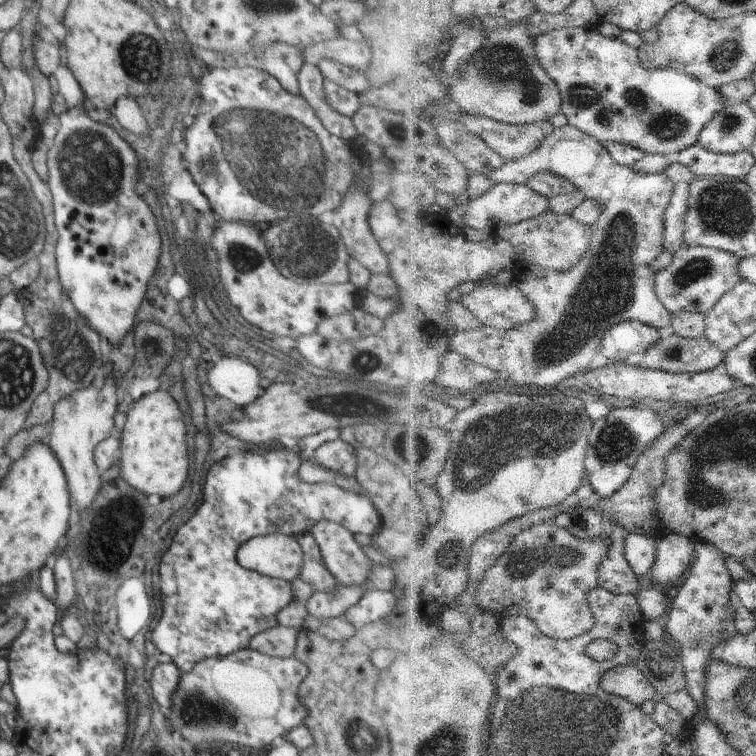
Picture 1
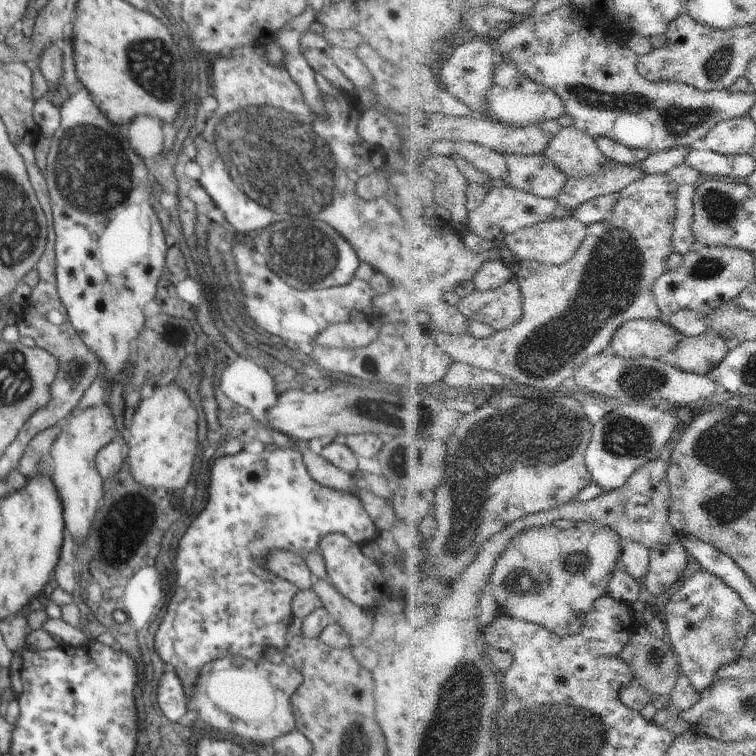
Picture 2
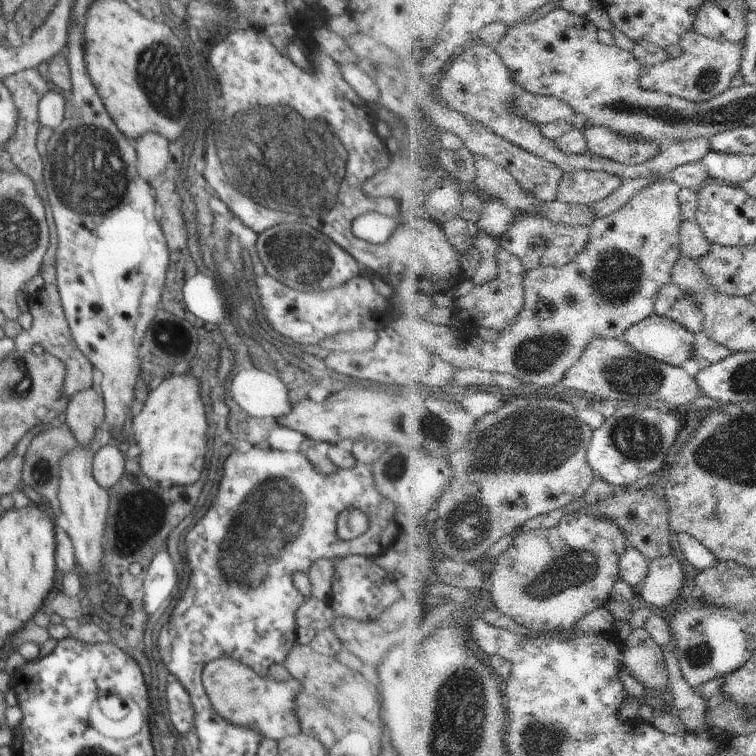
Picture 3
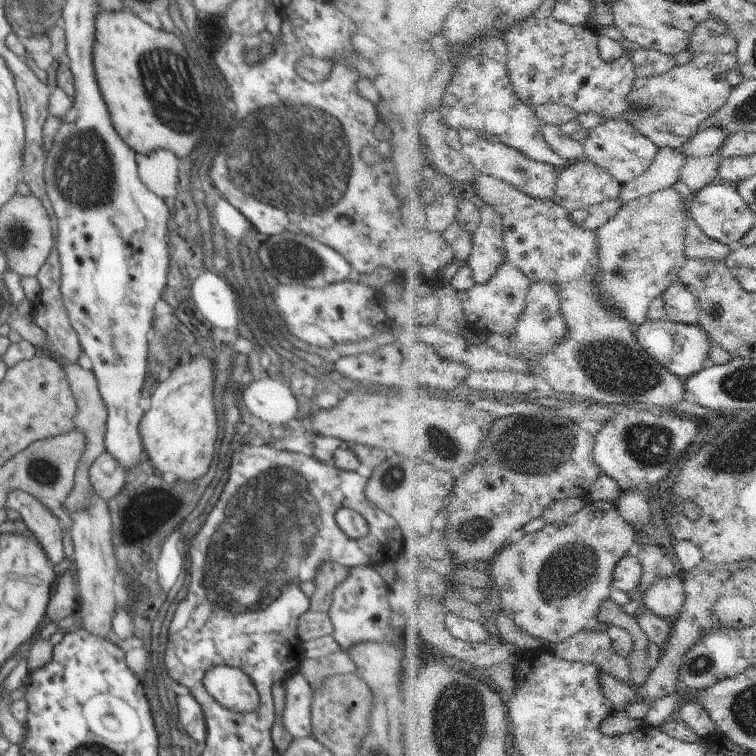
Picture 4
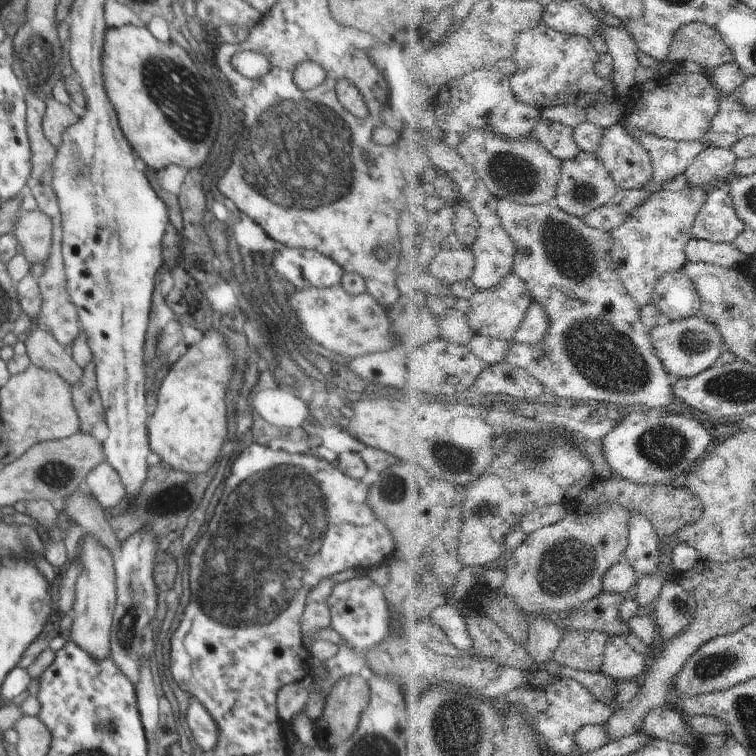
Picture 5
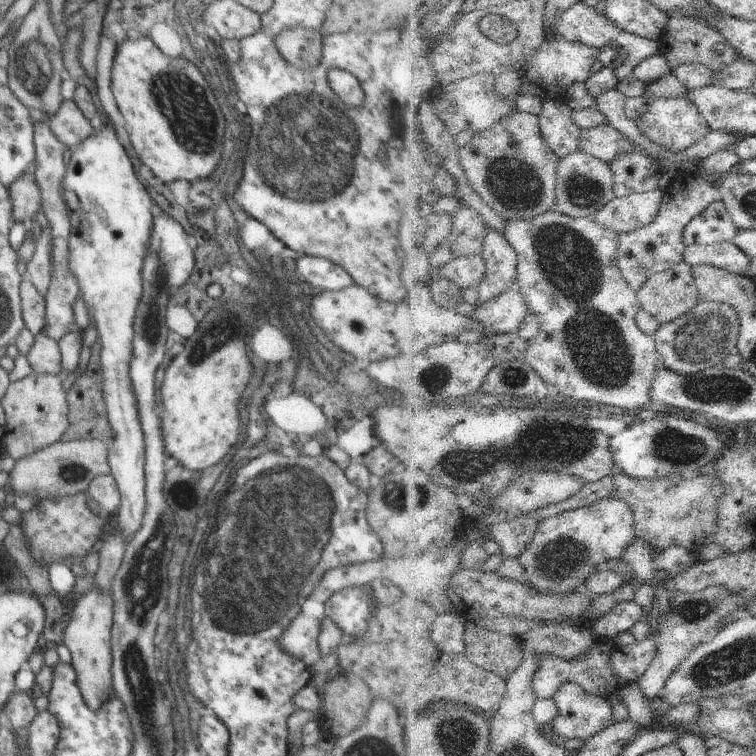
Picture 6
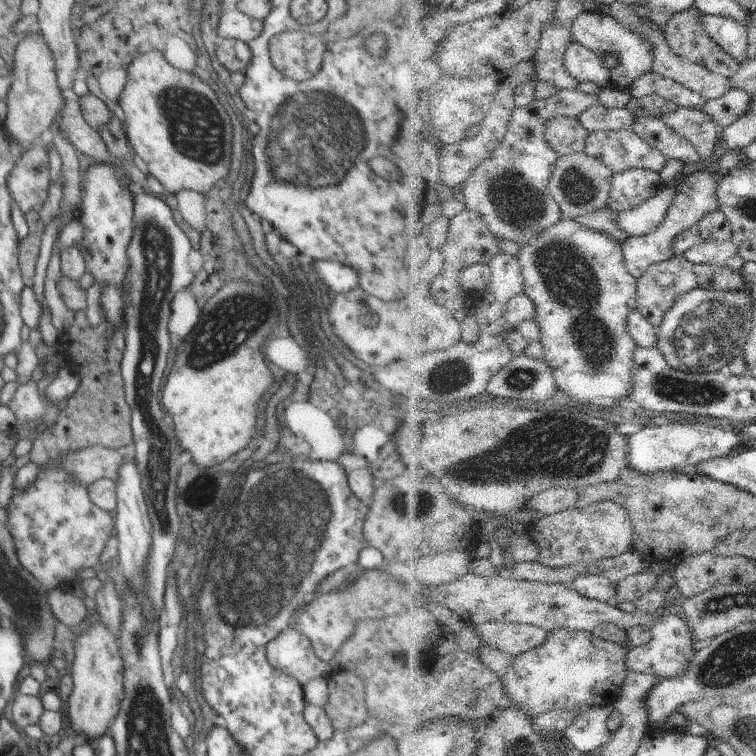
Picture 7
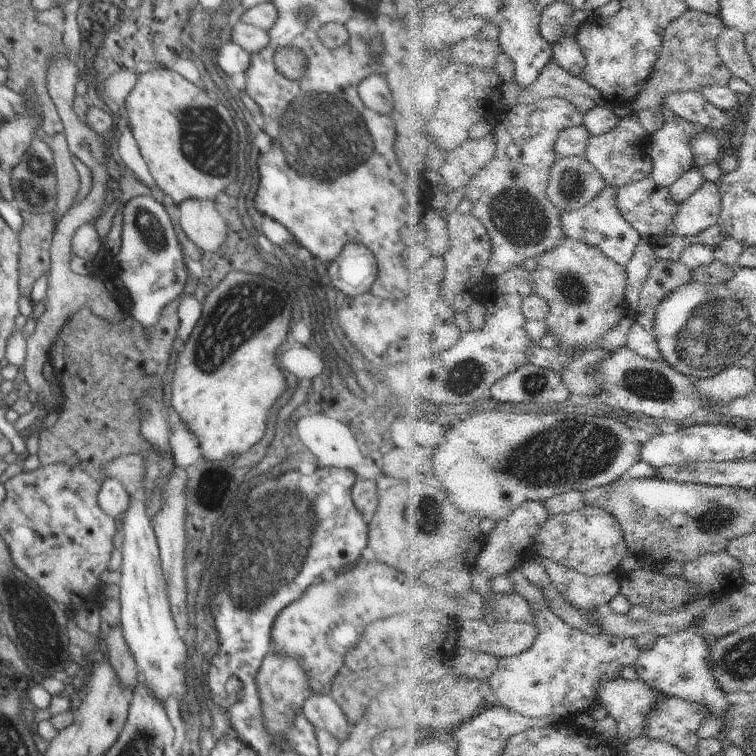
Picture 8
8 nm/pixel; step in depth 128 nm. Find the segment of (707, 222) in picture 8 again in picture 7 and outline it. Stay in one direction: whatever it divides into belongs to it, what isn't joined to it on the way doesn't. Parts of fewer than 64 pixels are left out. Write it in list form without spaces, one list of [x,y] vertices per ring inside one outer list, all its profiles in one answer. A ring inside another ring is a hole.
[[[717,169],[710,171],[698,171],[696,176],[690,178],[690,182],[685,184],[679,192],[677,199],[668,211],[664,224],[654,234],[635,236],[627,240],[624,244],[626,268],[634,273],[640,280],[646,272],[650,270],[653,264],[660,264],[664,261],[673,259],[676,256],[677,238],[686,232],[689,228],[694,228],[701,220],[704,220],[709,214],[720,210],[720,186],[719,180],[714,176],[725,176],[722,172],[718,174]]]

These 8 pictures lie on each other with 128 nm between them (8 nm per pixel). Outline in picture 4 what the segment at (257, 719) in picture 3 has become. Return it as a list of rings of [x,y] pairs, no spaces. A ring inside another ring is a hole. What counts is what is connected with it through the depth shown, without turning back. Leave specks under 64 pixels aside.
[[[212,667],[204,675],[203,683],[207,692],[227,709],[247,713],[258,706],[259,694],[255,686],[238,667]],[[296,673],[286,680],[283,725],[294,739],[312,736],[312,704],[314,692],[308,681]]]

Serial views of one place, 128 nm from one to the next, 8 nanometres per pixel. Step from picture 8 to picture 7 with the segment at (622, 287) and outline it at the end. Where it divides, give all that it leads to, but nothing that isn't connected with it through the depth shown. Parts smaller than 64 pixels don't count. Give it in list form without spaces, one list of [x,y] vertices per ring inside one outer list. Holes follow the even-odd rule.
[[[566,217],[556,226],[545,231],[543,235],[537,237],[529,245],[521,247],[519,258],[523,264],[526,277],[523,293],[530,296],[536,302],[536,318],[534,319],[538,320],[540,332],[542,332],[542,338],[540,338],[544,346],[542,360],[545,360],[553,368],[555,377],[557,378],[557,385],[561,390],[562,402],[564,404],[568,402],[566,406],[570,406],[570,402],[576,402],[580,406],[588,404],[590,408],[597,407],[604,408],[604,410],[615,410],[630,406],[629,396],[633,395],[633,390],[637,387],[637,352],[640,351],[640,346],[629,329],[629,318],[634,311],[638,310],[639,280],[637,276],[634,276],[633,272],[630,272],[629,268],[626,268],[625,248],[623,244],[616,241],[613,236],[598,232],[593,228],[588,228],[580,220]]]

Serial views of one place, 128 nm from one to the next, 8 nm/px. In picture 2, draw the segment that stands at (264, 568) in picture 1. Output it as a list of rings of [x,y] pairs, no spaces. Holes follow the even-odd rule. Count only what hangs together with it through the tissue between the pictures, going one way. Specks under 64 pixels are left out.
[[[272,549],[267,555],[267,567],[276,576],[295,584],[298,589],[313,588],[311,570],[302,556],[292,550]]]

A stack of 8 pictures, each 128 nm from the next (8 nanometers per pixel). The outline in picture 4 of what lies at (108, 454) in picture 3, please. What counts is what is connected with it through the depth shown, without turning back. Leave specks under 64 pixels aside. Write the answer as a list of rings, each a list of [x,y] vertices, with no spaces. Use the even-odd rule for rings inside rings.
[[[104,452],[89,468],[89,479],[95,494],[110,502],[122,490],[127,473],[116,459]]]

